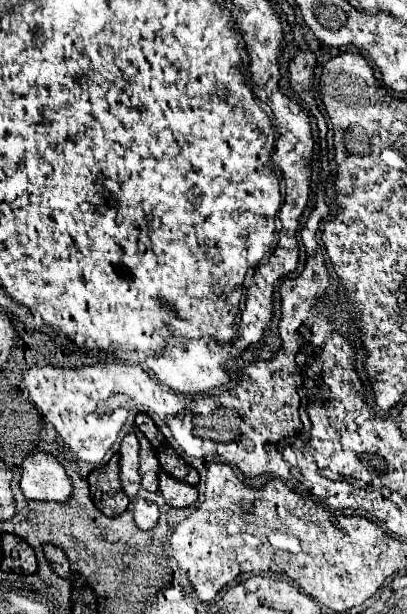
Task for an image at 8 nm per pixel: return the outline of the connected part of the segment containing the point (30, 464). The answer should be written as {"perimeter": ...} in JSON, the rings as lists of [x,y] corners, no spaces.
{"perimeter":[[[37,452],[25,458],[21,468],[21,490],[29,500],[69,500],[73,484],[55,456],[49,452]]]}

